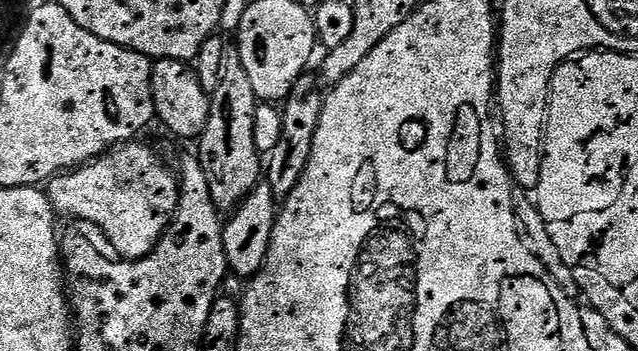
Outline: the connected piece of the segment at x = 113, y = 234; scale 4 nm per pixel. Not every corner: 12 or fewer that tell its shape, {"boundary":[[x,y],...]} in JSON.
{"boundary":[[129,142],[54,177],[61,217],[125,260],[149,256],[180,205],[154,149]]}

